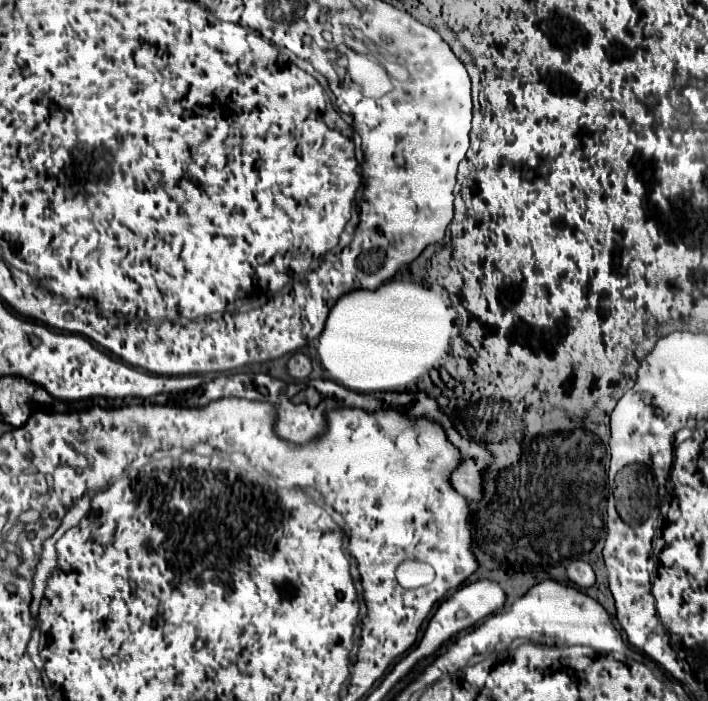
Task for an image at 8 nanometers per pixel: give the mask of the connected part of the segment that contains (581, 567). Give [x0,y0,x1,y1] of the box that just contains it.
[567,560,595,588]

